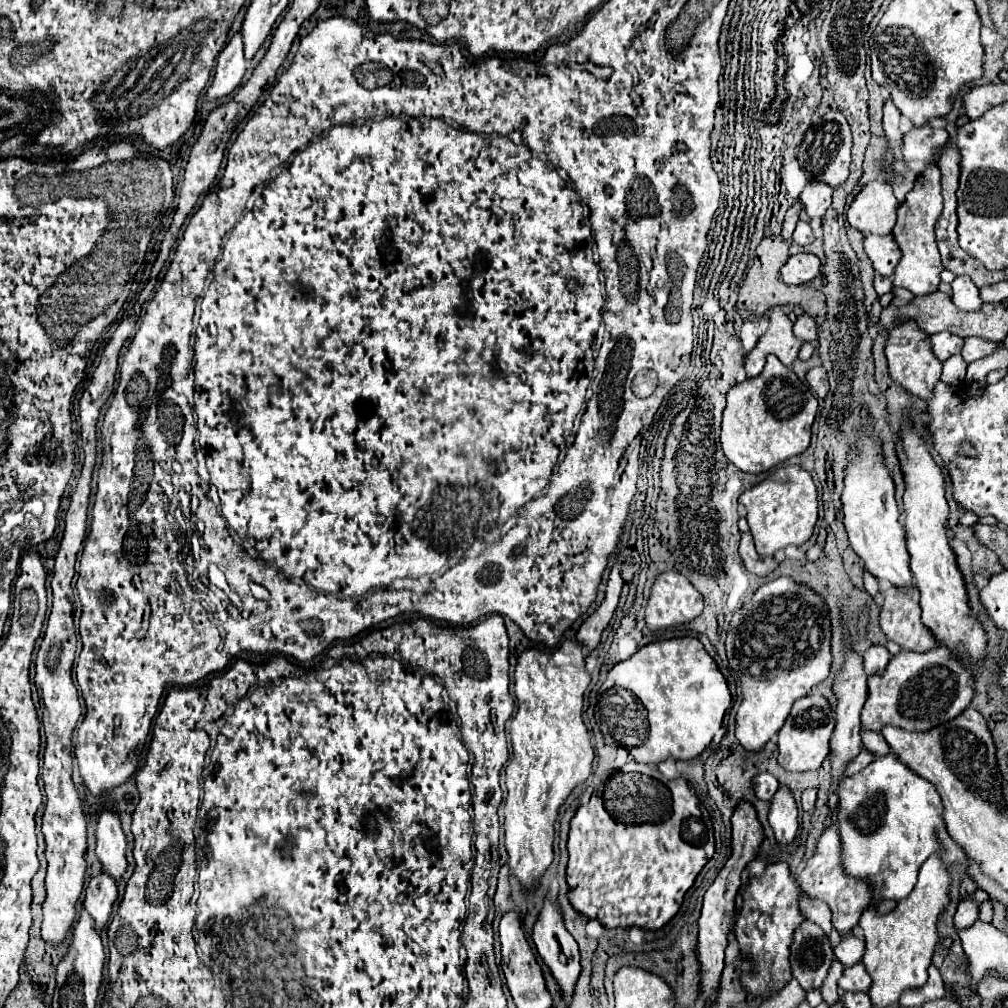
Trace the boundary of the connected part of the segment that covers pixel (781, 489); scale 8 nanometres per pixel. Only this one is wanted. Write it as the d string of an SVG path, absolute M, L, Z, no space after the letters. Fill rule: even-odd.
M780 466L774 474L764 478L740 496L740 504L748 510L748 526L754 536L758 554L772 556L776 550L786 546L804 544L814 530L818 520L818 490L812 476L800 466Z

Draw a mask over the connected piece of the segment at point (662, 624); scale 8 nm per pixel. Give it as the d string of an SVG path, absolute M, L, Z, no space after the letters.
M662 572L650 590L646 604L646 626L650 630L662 630L678 624L686 624L698 618L702 612L702 596L678 572Z

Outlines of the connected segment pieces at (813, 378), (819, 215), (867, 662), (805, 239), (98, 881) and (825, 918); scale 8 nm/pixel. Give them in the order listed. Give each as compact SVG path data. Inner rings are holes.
M822 366L812 368L806 374L806 380L812 386L812 390L818 394L818 398L826 398L826 394L828 394L828 378L826 378L826 370Z
M810 182L810 184L806 184L806 188L800 196L800 202L802 202L802 208L806 210L806 214L814 222L822 222L828 206L832 204L832 190L830 190L830 186L826 186L822 182Z
M870 646L864 652L864 670L868 676L872 674L882 674L882 670L886 670L888 662L890 662L890 652L884 646Z
M802 220L798 222L798 226L794 230L794 236L792 236L792 242L798 244L798 246L808 246L808 244L814 242L814 232L812 232L808 222L802 222Z
M100 872L98 876L94 876L88 882L86 888L86 900L84 900L84 908L90 912L90 916L96 920L96 928L100 930L112 912L112 904L118 896L118 888L114 878L110 878L110 874Z
M802 894L800 900L802 912L806 912L806 918L810 918L814 924L818 924L826 936L832 932L832 922L830 922L830 908L818 900L818 898L808 898L808 894Z

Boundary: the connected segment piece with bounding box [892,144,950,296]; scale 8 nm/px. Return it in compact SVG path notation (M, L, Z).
M950 144L938 148L934 152L934 162L920 174L920 178L916 180L912 192L908 192L906 200L898 206L898 222L892 230L892 236L902 252L902 260L898 262L896 270L894 270L894 286L896 288L906 288L916 296L924 296L930 294L934 290L938 290L940 284L940 272L944 270L942 262L940 262L940 254L936 248L936 238L934 238L934 224L942 212L942 194L940 194L940 168L938 168L938 160L942 156L942 152L948 148Z

